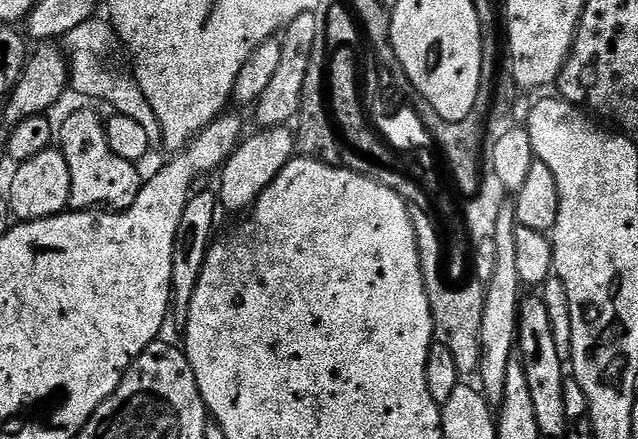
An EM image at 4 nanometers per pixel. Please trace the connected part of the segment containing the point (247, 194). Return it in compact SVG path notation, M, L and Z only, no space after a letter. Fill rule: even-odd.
M279 125L273 129L257 128L256 134L245 136L232 156L224 162L218 188L218 201L228 209L251 210L256 201L274 183L274 179L297 156L296 134L291 128Z

